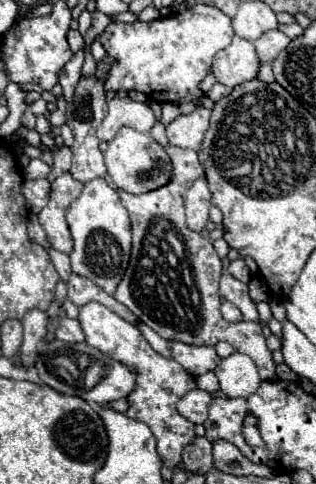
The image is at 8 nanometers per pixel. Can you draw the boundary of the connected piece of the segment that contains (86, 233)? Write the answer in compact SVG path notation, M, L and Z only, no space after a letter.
M105 178L87 182L81 196L69 204L65 218L75 242L69 254L73 272L93 280L107 294L113 294L127 270L131 254L131 220L121 204L117 188L113 188Z

